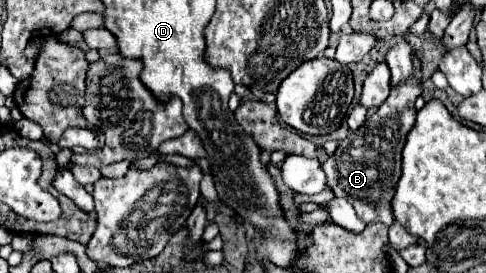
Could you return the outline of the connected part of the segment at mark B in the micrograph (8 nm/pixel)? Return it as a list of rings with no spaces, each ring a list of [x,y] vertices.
[[[411,54],[413,70],[415,74],[409,80],[399,82],[391,88],[389,98],[377,108],[373,116],[367,116],[367,122],[355,130],[349,132],[347,138],[339,144],[335,154],[331,154],[323,162],[323,170],[327,174],[327,186],[333,190],[337,198],[345,198],[353,204],[357,216],[369,224],[369,222],[383,222],[387,226],[393,224],[393,212],[391,212],[391,196],[395,194],[395,186],[401,176],[401,152],[405,146],[405,138],[409,130],[415,126],[415,100],[423,92],[423,80],[421,80],[421,62]]]

